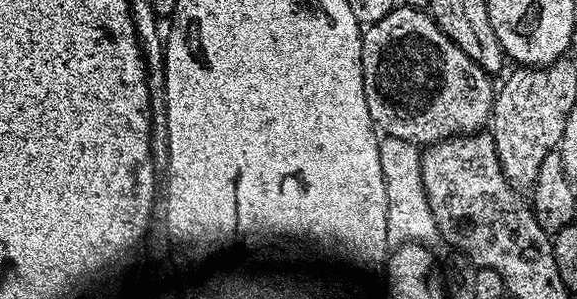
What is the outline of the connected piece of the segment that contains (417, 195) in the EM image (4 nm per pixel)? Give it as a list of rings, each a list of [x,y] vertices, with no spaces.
[[[385,137],[379,147],[379,163],[383,163],[383,183],[387,187],[387,239],[391,243],[438,240],[435,215],[431,213],[429,196],[421,174],[422,150],[412,141],[399,137]]]

